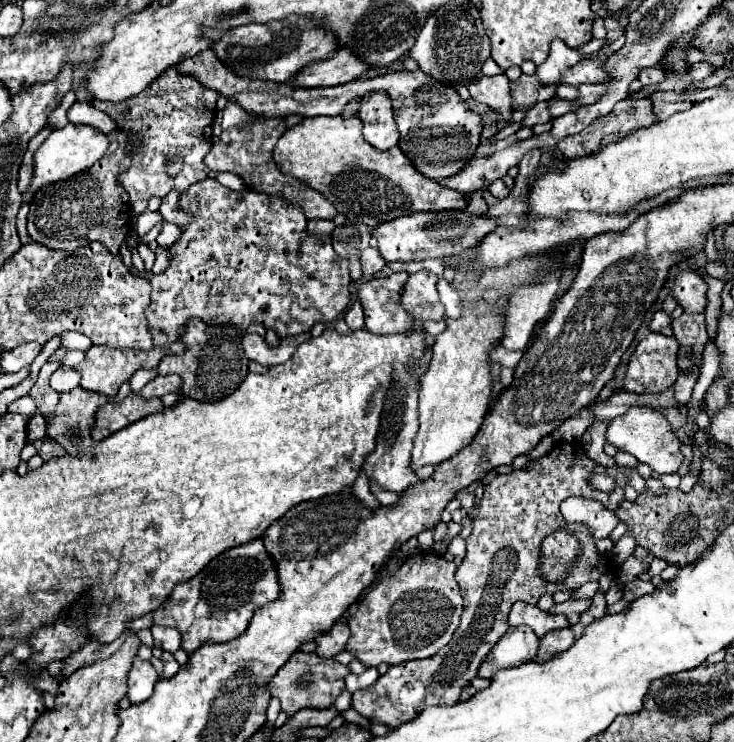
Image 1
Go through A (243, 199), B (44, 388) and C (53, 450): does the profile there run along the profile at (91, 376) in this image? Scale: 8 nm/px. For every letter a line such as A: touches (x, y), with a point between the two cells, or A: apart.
A: touches (166, 344)
B: apart
C: apart

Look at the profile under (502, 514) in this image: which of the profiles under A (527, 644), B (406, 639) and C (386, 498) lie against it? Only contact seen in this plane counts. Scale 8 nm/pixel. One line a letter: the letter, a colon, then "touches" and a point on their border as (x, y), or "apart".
A: touches (492, 648)
B: touches (452, 633)
C: apart

